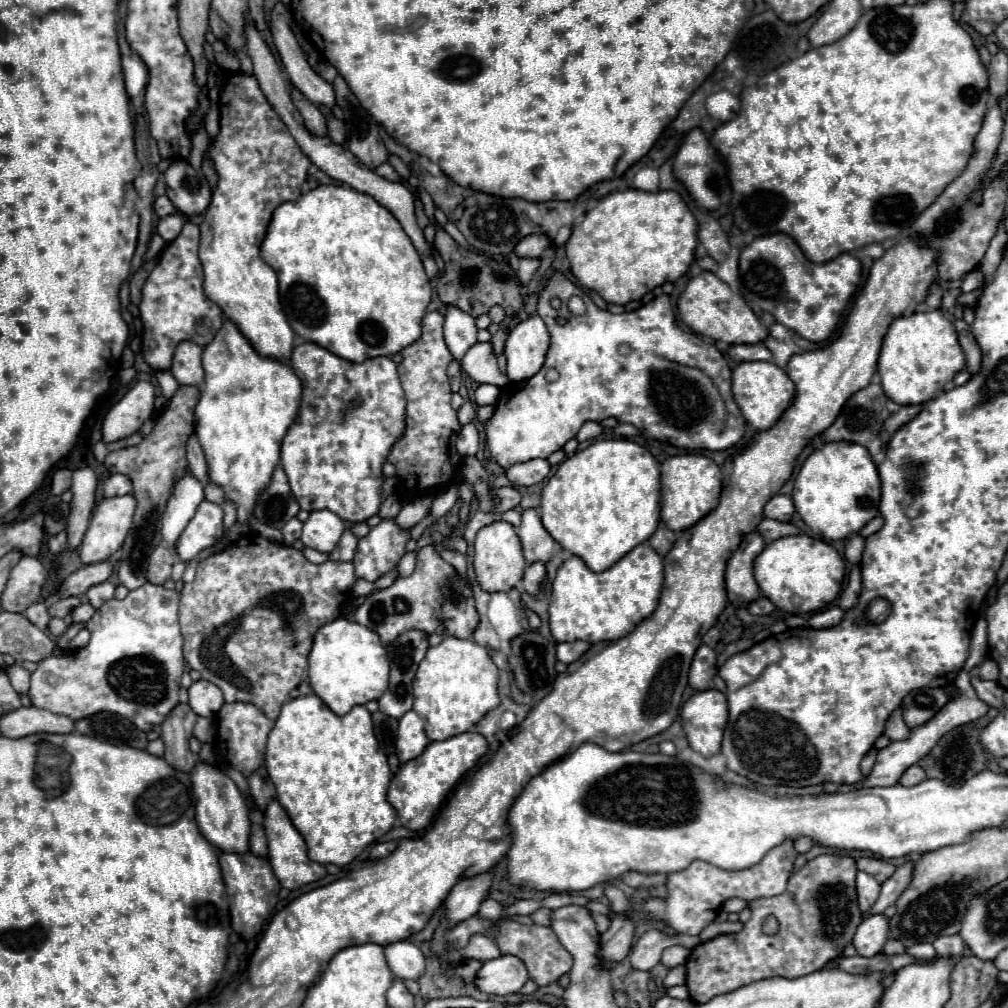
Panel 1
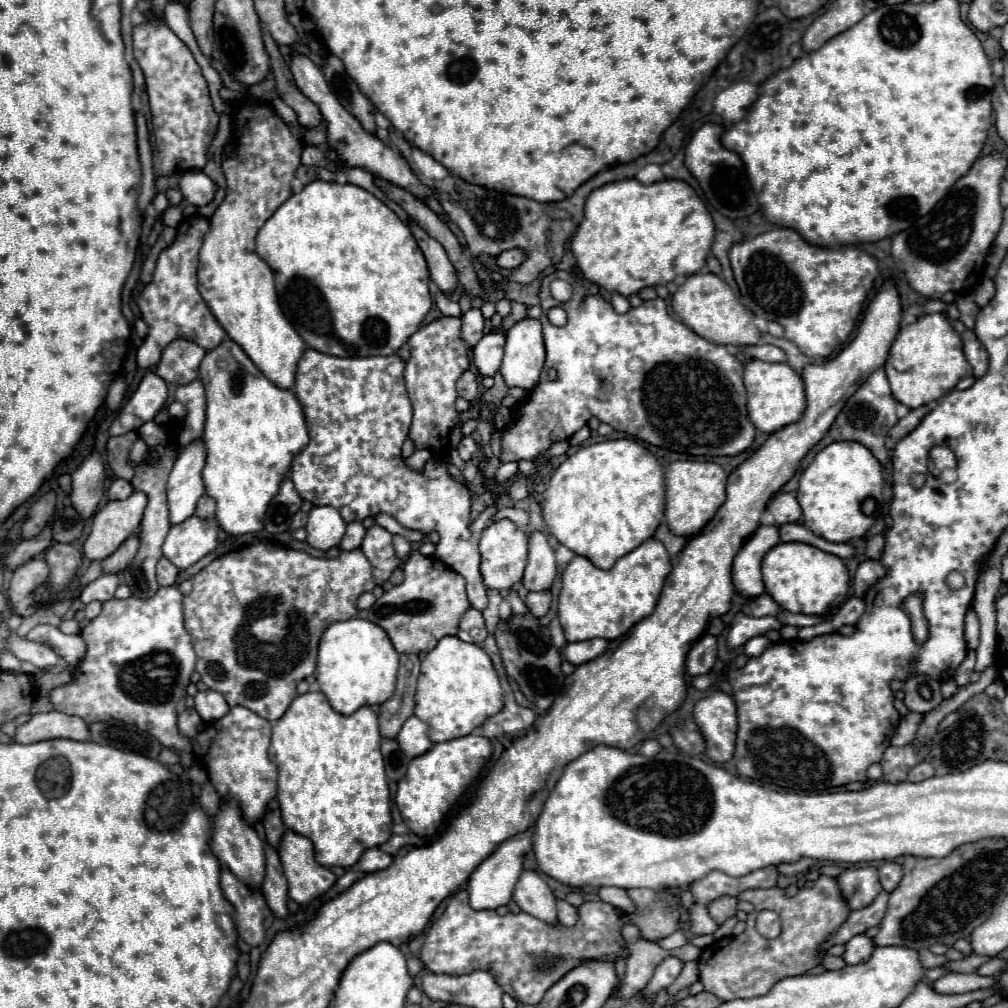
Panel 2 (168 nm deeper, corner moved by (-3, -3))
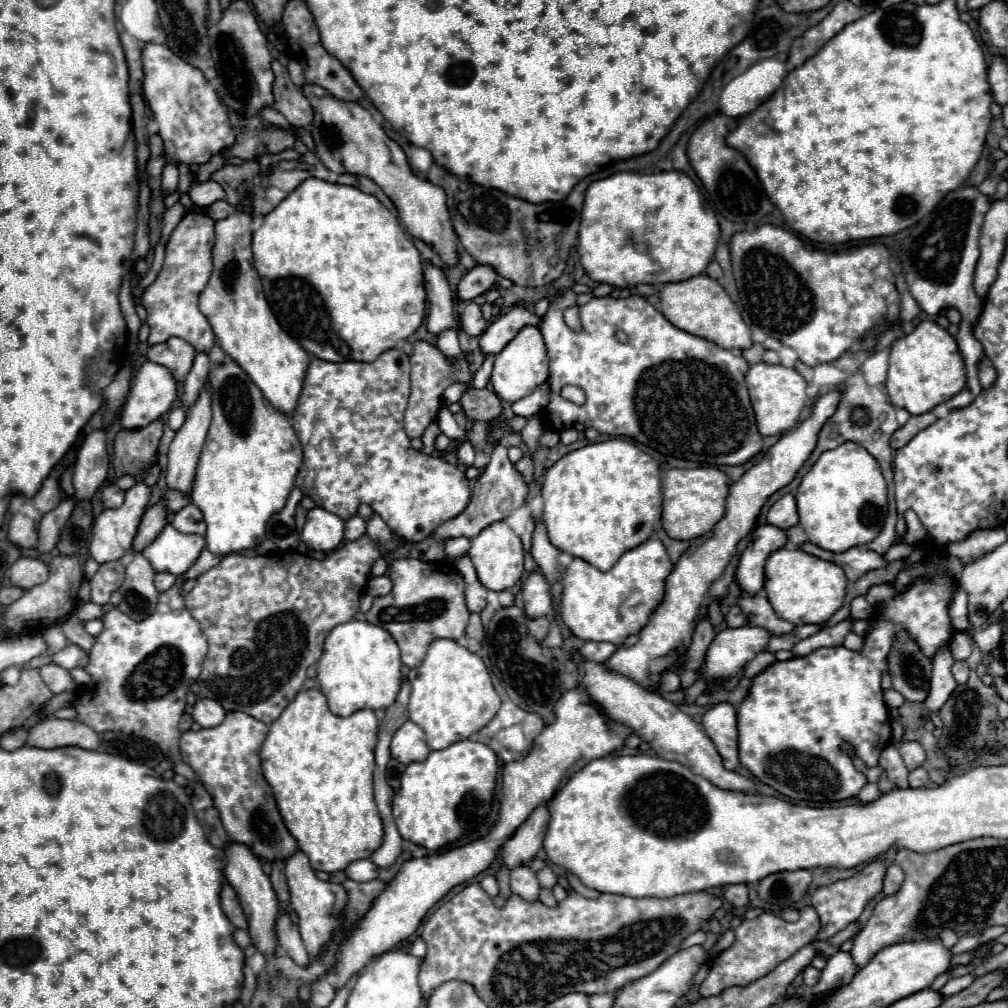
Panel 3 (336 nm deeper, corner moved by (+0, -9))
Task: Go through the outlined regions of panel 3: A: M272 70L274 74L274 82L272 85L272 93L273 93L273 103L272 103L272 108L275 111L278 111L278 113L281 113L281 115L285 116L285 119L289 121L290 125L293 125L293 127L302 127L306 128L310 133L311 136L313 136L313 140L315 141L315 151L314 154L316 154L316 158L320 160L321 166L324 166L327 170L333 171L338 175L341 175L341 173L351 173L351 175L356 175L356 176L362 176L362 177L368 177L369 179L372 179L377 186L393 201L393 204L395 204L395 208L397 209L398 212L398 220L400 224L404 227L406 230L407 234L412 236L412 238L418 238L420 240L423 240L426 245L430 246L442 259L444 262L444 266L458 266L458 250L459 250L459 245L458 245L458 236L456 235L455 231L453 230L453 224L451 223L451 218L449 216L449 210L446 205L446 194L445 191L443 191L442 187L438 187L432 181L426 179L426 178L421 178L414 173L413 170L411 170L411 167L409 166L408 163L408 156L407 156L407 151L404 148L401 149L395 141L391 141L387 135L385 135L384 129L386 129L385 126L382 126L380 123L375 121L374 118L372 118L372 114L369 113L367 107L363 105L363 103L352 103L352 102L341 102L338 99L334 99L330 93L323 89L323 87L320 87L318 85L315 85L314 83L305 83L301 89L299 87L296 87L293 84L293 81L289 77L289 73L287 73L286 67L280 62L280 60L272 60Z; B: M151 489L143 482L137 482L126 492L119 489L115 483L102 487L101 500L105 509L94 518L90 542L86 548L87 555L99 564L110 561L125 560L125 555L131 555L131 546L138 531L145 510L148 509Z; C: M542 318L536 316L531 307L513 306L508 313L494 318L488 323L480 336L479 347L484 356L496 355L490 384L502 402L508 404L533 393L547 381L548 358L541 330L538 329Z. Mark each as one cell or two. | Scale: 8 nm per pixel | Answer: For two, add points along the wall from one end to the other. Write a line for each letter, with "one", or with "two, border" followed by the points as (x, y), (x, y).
A: two, border (301, 89), (313, 112), (312, 123), (307, 129)
B: two, border (125, 492), (123, 501), (118, 507), (105, 508)
C: two, border (537, 326), (526, 324), (496, 356)

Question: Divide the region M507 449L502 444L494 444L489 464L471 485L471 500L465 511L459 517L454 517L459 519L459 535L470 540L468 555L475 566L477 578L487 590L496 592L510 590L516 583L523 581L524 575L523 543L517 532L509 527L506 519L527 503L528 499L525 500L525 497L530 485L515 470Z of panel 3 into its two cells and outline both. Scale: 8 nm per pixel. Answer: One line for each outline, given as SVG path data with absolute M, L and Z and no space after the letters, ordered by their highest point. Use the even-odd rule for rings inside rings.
M494 444L494 450L489 464L481 470L481 475L479 475L479 478L473 481L471 485L471 500L467 504L465 511L461 512L459 517L454 517L455 519L459 519L459 535L461 535L461 537L468 537L469 540L473 539L473 537L479 535L483 529L489 527L489 525L493 525L493 523L497 523L497 521L506 520L518 510L519 507L527 503L528 499L525 500L525 497L527 497L527 489L530 489L530 485L527 484L523 476L515 470L514 464L511 463L507 455L507 449L508 448L502 444Z
M506 520L497 521L470 540L468 555L475 566L477 578L487 590L510 590L516 583L523 581L523 543L517 532L509 526Z

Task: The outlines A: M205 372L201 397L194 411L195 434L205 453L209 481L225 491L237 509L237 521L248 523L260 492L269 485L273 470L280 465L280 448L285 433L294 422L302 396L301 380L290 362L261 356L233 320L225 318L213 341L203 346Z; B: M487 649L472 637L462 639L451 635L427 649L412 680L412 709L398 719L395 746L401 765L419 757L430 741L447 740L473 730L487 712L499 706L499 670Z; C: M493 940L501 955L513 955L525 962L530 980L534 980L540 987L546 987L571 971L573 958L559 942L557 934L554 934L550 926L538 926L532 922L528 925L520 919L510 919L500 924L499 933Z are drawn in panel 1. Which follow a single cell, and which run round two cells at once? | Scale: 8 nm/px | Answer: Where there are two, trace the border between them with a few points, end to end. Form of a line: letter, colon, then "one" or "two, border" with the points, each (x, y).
A: one
B: two, border (411, 709), (422, 719), (424, 731), (430, 740)
C: one

